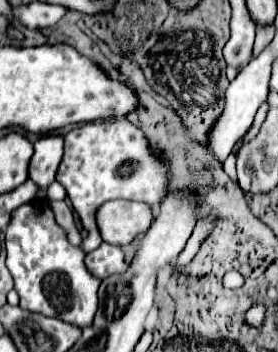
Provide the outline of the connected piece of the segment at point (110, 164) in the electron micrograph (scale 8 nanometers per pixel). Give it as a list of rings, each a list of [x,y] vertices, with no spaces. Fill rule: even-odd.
[[[127,119],[85,123],[69,131],[65,137],[65,155],[57,171],[57,181],[67,189],[73,209],[77,211],[83,227],[89,231],[81,249],[89,253],[101,245],[103,239],[97,229],[95,213],[105,201],[129,199],[143,201],[147,205],[161,205],[167,195],[169,177],[171,165],[165,153],[155,149],[145,133]]]

